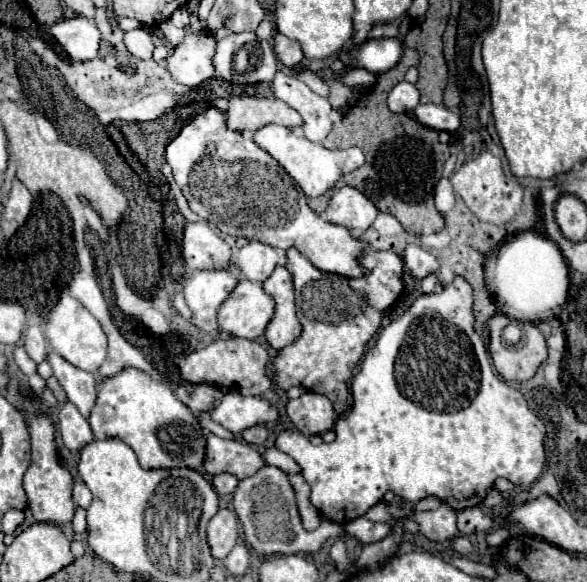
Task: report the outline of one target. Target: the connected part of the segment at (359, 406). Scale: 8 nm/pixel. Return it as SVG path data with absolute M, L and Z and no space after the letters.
M456 278L450 286L446 286L438 294L422 294L422 296L418 296L414 300L414 304L398 320L390 322L380 332L374 348L368 350L368 354L366 354L366 358L364 358L364 362L360 366L358 376L354 376L354 380L352 380L352 400L354 400L352 410L348 414L344 414L334 426L334 432L336 432L334 442L314 446L298 430L284 430L274 440L276 448L286 452L288 456L292 456L296 460L296 464L300 466L300 470L302 470L300 474L304 476L304 480L310 486L310 502L320 512L320 516L324 520L330 520L330 522L336 522L336 524L346 524L346 520L354 520L358 516L364 516L374 504L378 504L382 500L382 496L388 490L392 490L394 494L398 494L404 500L410 500L410 502L418 502L418 500L422 500L426 496L436 496L442 502L446 502L448 506L452 506L454 510L464 510L464 508L470 508L470 506L478 506L484 500L486 492L492 488L496 478L502 476L502 478L510 480L512 484L526 488L540 476L540 472L544 468L546 456L544 456L544 442L542 440L544 440L546 428L544 428L542 420L536 418L530 412L524 396L516 388L512 388L502 376L498 376L494 372L492 360L490 360L488 350L484 346L484 338L474 330L472 288L464 278Z

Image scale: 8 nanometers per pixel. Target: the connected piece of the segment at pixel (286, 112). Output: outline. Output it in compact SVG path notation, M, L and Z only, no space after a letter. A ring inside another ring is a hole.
M232 96L228 108L228 128L236 132L256 132L266 124L280 124L286 128L296 128L302 124L302 118L286 102L276 98L258 98L258 96Z

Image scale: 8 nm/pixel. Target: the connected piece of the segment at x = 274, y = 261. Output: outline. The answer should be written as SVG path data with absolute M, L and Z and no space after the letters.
M250 240L244 248L238 250L236 264L248 280L262 284L278 266L278 254L272 246Z

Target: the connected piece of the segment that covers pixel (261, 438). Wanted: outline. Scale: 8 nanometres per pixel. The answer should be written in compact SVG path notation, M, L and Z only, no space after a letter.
M252 426L252 428L244 430L240 436L242 436L242 440L244 440L244 442L254 444L254 446L262 446L262 444L266 442L266 438L268 438L268 434L266 434L266 428L264 428L264 426Z

